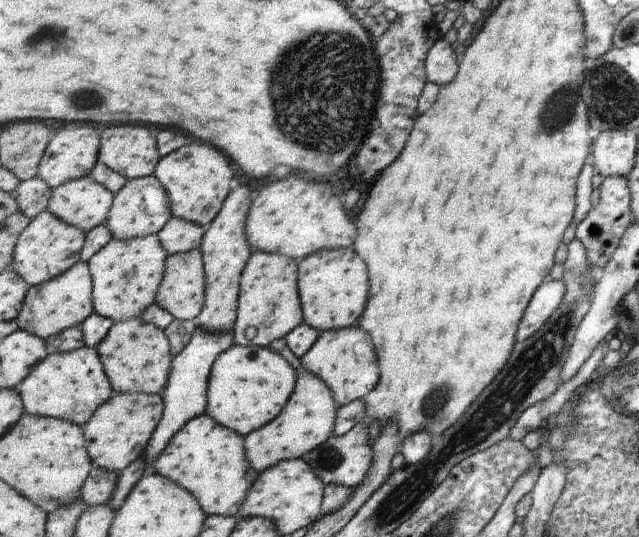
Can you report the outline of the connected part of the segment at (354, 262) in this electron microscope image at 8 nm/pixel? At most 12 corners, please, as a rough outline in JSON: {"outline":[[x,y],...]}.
{"outline":[[353,249],[299,260],[305,323],[289,348],[303,358],[320,332],[357,324],[371,278]]}

